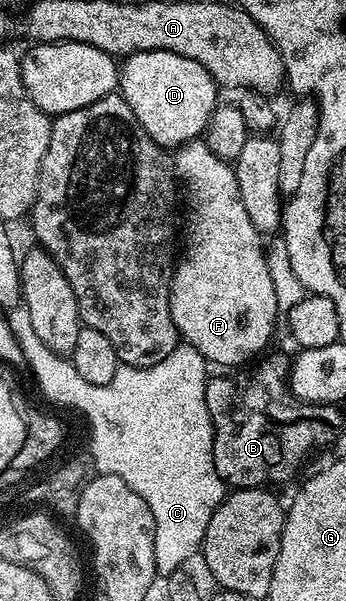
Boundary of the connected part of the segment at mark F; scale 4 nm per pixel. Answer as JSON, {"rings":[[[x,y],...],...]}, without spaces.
{"rings":[[[197,139],[187,141],[186,144],[179,146],[174,153],[174,173],[178,178],[179,184],[188,188],[188,234],[182,237],[182,256],[175,262],[174,272],[172,275],[172,286],[170,287],[170,315],[174,319],[174,327],[177,334],[187,344],[196,348],[204,360],[216,365],[240,365],[243,361],[251,359],[255,353],[263,354],[264,348],[268,345],[268,340],[272,337],[272,332],[276,329],[276,316],[278,310],[276,300],[274,299],[274,283],[270,280],[270,267],[266,267],[266,245],[262,240],[262,235],[250,223],[250,215],[246,215],[246,207],[242,207],[242,195],[238,191],[238,179],[236,170],[229,162],[224,161],[214,151],[210,151],[207,140]]]}

